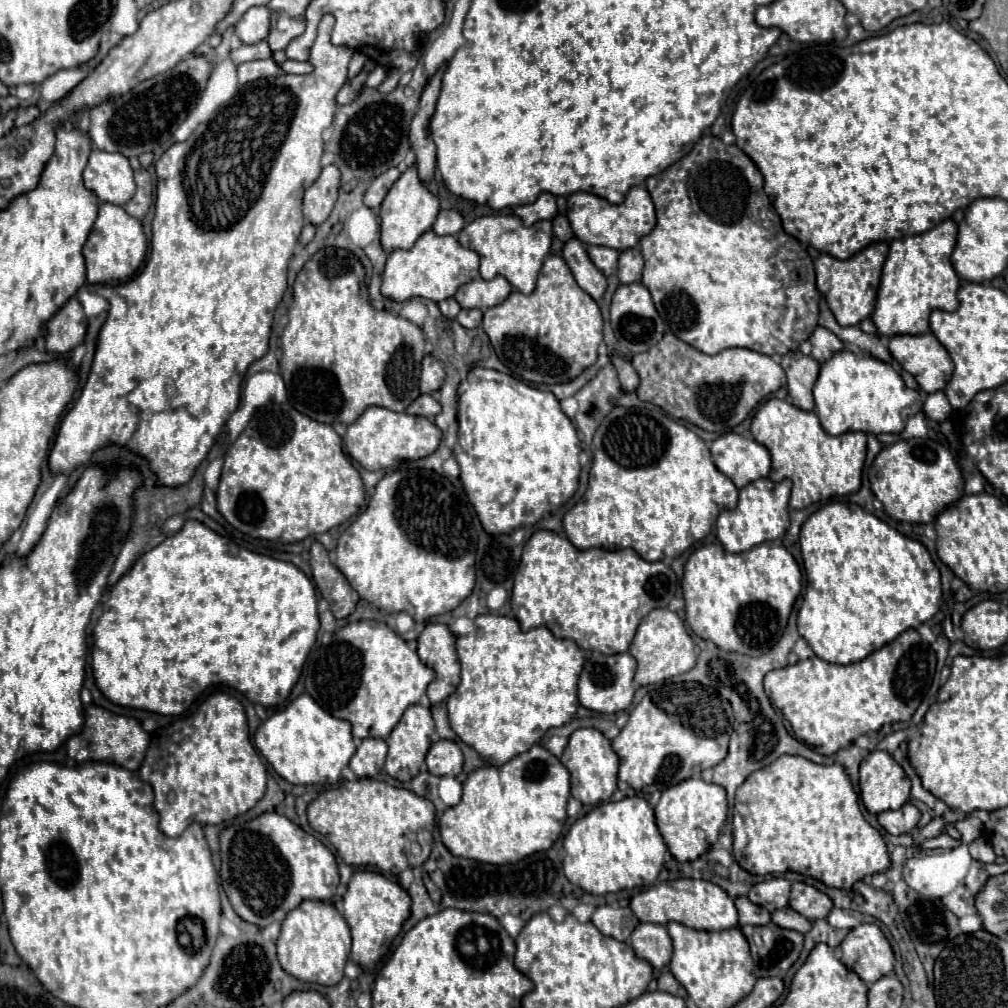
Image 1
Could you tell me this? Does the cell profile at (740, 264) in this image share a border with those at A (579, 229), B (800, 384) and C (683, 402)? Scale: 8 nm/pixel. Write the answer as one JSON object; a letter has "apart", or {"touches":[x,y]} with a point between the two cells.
{"A":{"touches":[654,210]},"B":{"touches":[788,351]},"C":{"touches":[719,350]}}

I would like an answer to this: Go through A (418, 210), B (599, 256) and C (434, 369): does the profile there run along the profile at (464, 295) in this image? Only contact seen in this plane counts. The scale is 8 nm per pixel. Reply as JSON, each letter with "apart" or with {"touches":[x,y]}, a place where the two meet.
{"A":"apart","B":"apart","C":"apart"}

